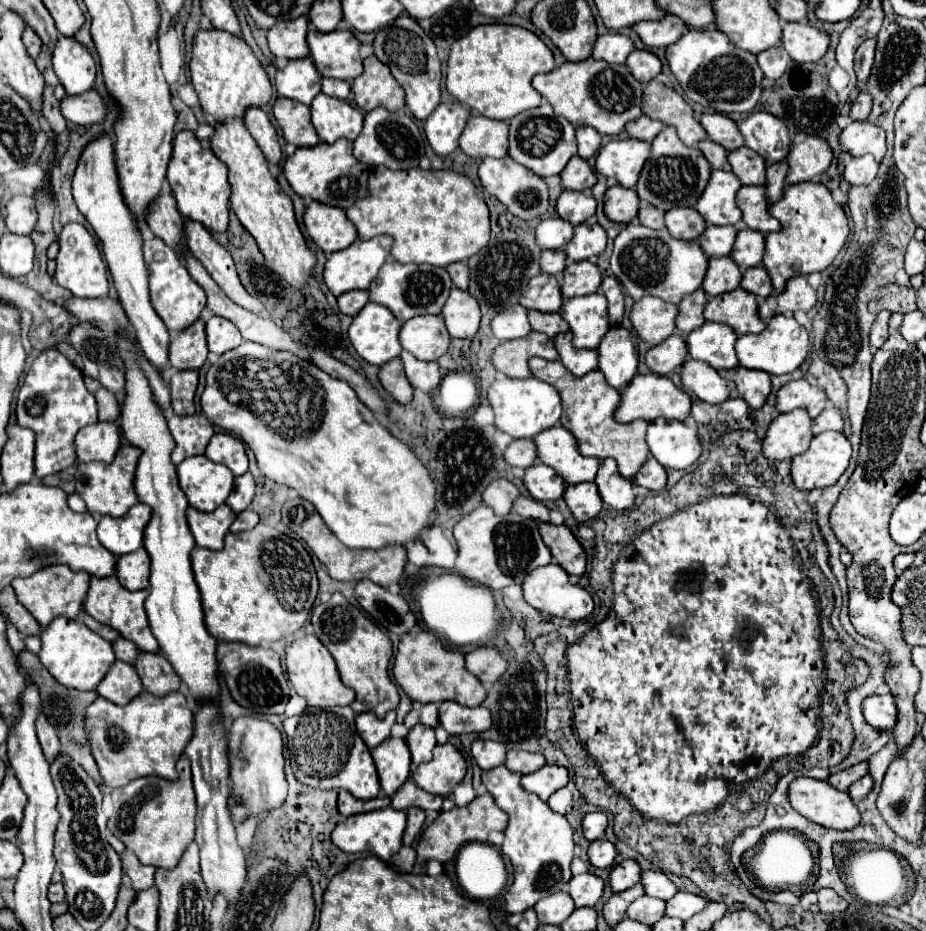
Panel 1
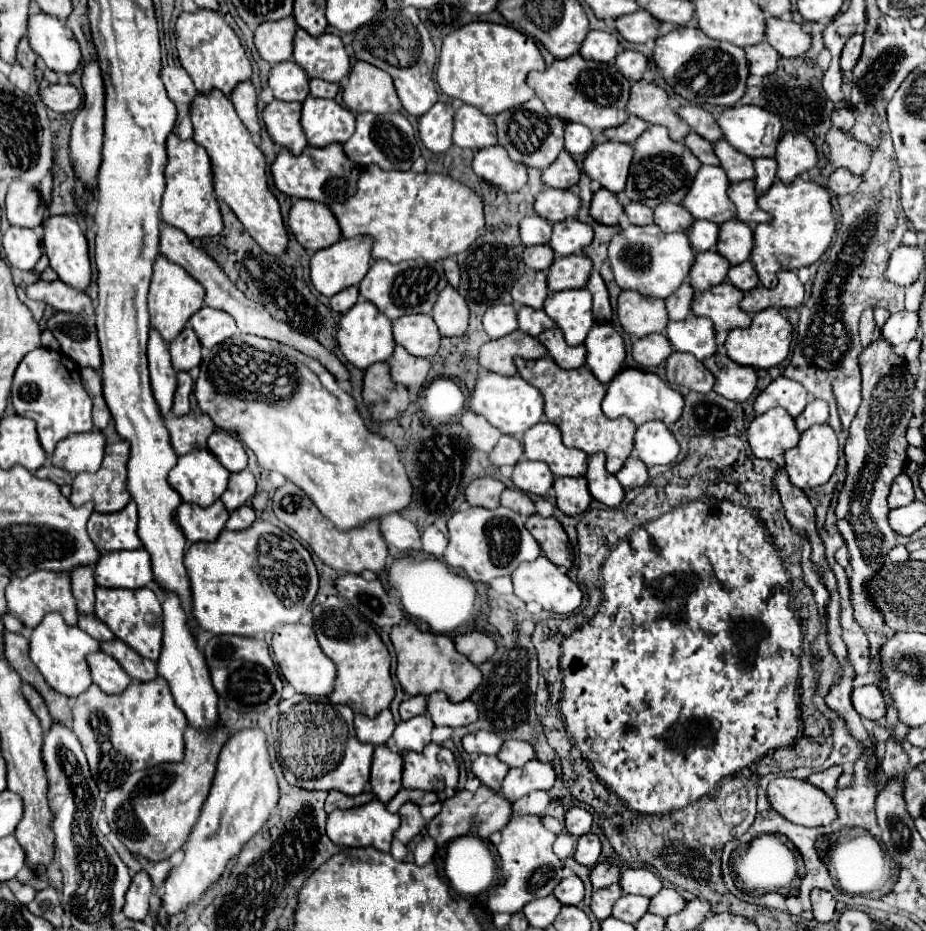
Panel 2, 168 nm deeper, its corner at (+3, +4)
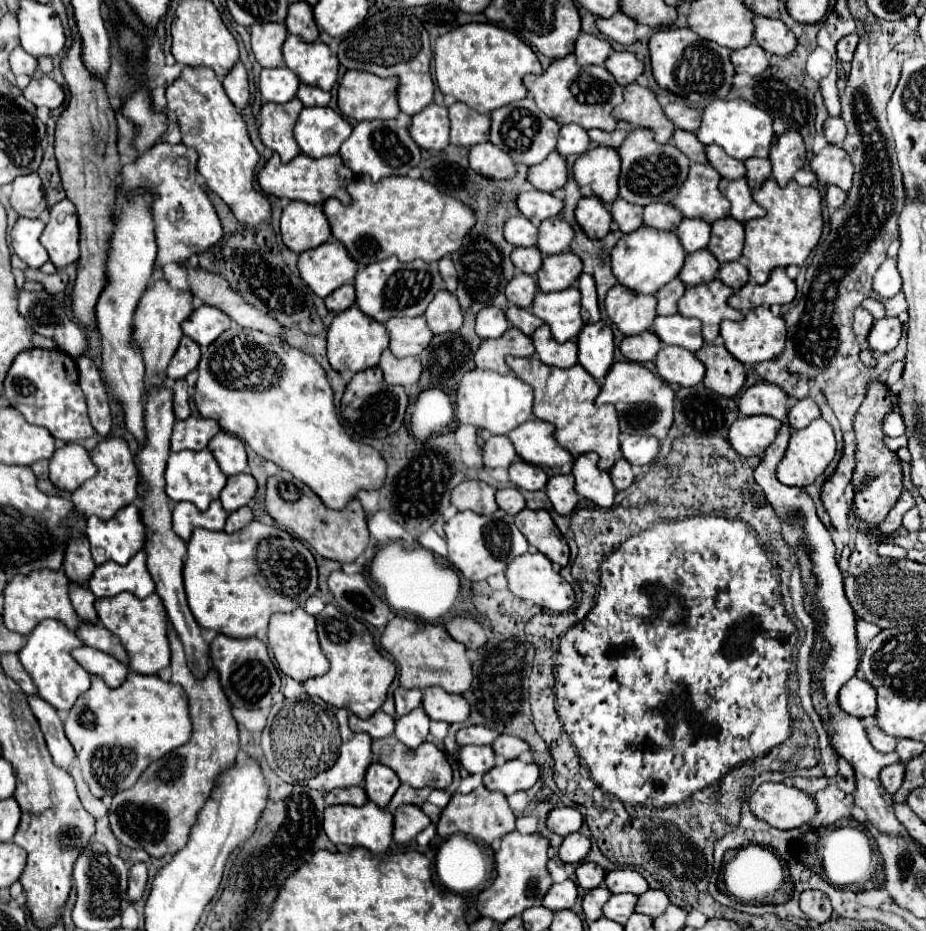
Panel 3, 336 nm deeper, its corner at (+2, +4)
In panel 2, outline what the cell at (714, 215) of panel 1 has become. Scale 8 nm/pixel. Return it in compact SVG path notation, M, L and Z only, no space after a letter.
M701 165L681 205L695 219L707 219L721 225L735 217L735 207L727 197L727 187L729 179L721 167Z

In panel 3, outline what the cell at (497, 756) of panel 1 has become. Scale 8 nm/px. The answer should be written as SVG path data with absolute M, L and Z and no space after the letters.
M482 725L462 727L456 733L456 741L460 747L464 747L464 745L492 745L496 739L498 739L498 731L482 727Z

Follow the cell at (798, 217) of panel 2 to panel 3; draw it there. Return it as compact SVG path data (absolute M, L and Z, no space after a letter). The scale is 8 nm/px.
M768 179L758 191L754 191L754 201L760 203L760 207L766 209L766 217L762 219L752 219L748 221L746 227L746 245L744 245L744 263L756 283L766 283L770 279L772 269L776 267L788 267L788 265L804 265L804 261L810 257L814 247L818 245L824 229L824 217L822 217L822 197L816 187L802 187L794 179L786 185L780 187L776 179Z

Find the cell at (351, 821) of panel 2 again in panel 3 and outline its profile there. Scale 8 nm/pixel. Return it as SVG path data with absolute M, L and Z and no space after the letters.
M366 803L362 807L354 805L334 805L326 807L324 811L324 831L328 839L340 847L340 849L352 849L356 845L370 849L374 855L382 855L388 851L392 843L392 831L394 831L394 817L392 813L376 807L376 803Z

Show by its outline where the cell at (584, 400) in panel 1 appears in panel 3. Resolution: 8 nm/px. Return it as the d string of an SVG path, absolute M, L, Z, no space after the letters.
M508 357L506 363L510 365L512 373L532 385L534 389L534 415L542 421L548 421L556 427L558 443L572 453L574 457L594 451L600 455L598 467L602 471L610 471L612 465L622 457L620 451L620 423L618 413L614 407L596 407L594 401L600 395L600 385L582 365L574 365L568 369L558 369L544 365L538 357L520 359Z

